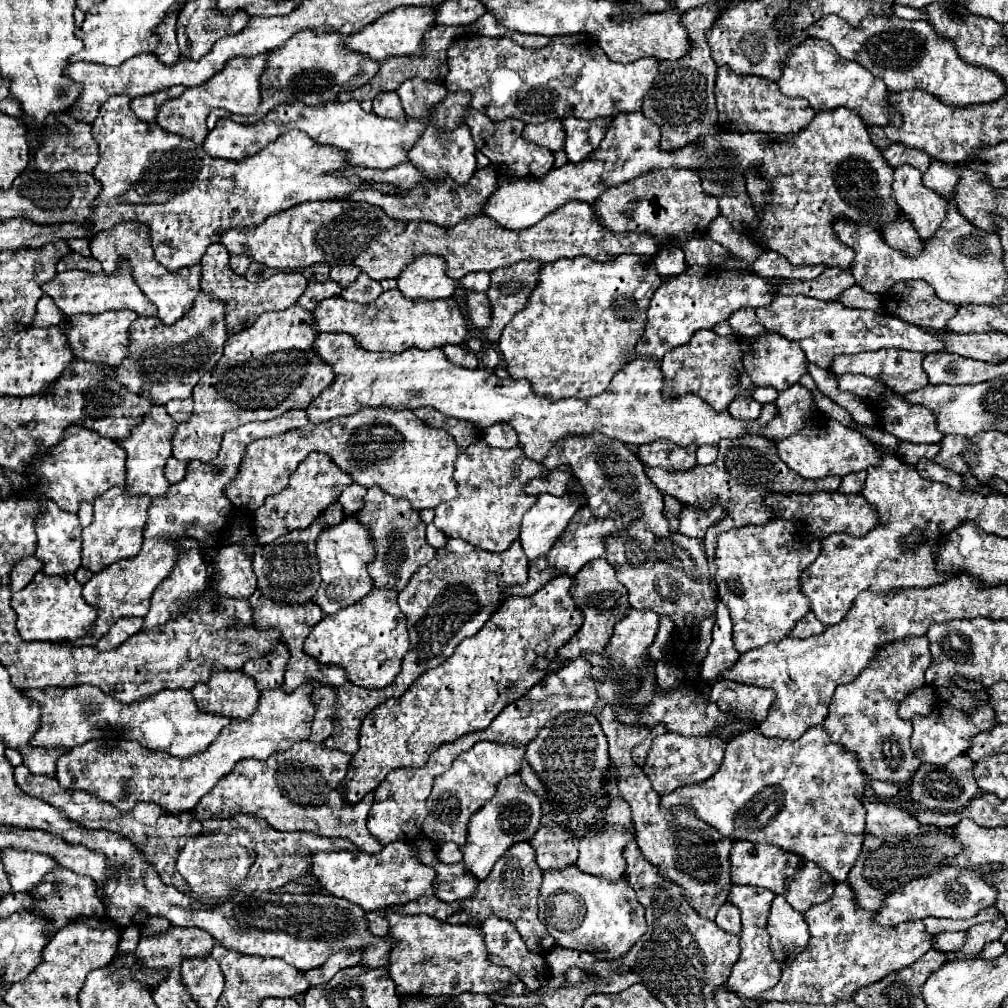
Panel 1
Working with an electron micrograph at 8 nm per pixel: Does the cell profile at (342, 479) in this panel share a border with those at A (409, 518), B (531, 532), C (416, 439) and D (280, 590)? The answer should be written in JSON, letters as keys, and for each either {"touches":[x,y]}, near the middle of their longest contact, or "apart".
{"A":"apart","B":"apart","C":{"touches":[296,468]},"D":{"touches":[300,528]}}

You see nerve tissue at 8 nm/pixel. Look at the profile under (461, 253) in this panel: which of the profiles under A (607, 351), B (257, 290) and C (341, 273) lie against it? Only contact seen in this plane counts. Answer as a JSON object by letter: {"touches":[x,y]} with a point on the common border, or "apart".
{"A":{"touches":[599,261]},"B":{"touches":[288,269]},"C":{"touches":[349,265]}}

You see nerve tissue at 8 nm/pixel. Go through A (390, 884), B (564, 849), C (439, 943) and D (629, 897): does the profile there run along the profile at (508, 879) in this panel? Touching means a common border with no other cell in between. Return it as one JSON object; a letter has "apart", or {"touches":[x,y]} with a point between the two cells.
{"A":{"touches":[411,901]},"B":{"touches":[534,856]},"C":{"touches":[429,915]},"D":{"touches":[537,912]}}

